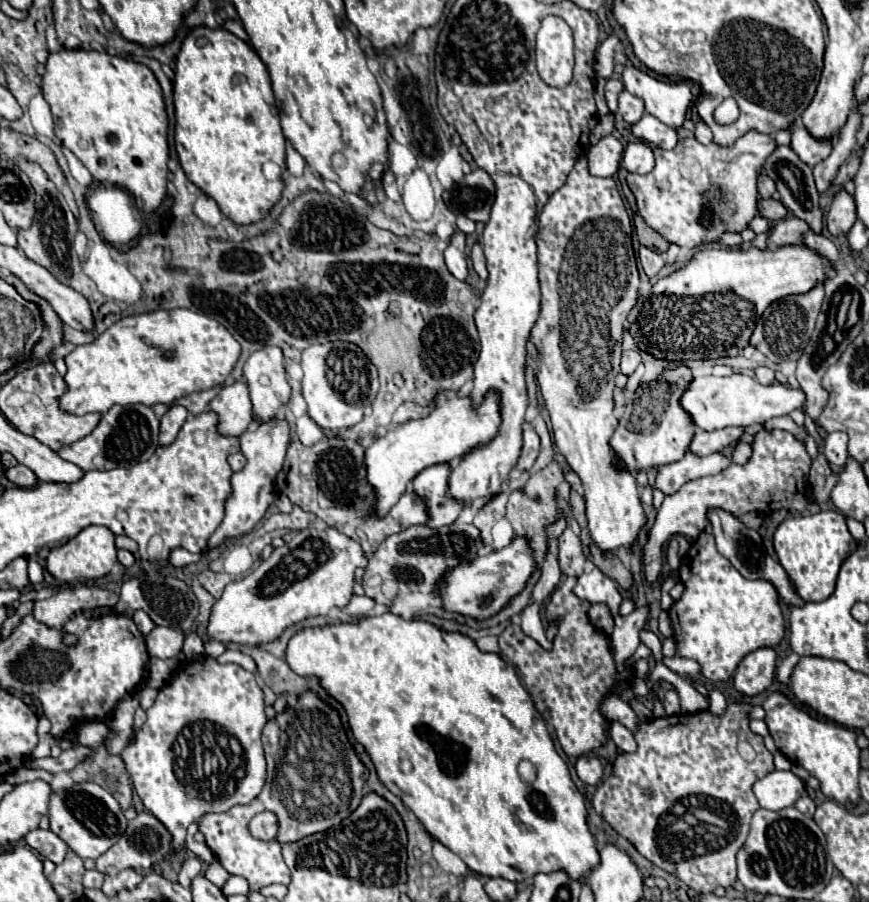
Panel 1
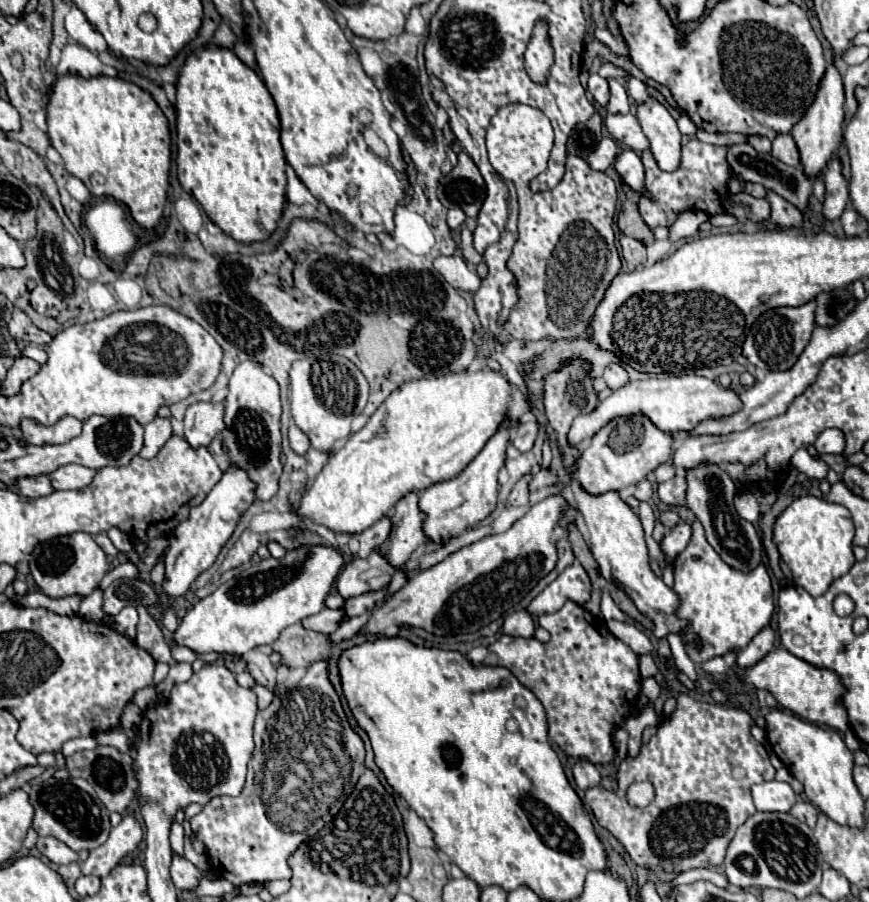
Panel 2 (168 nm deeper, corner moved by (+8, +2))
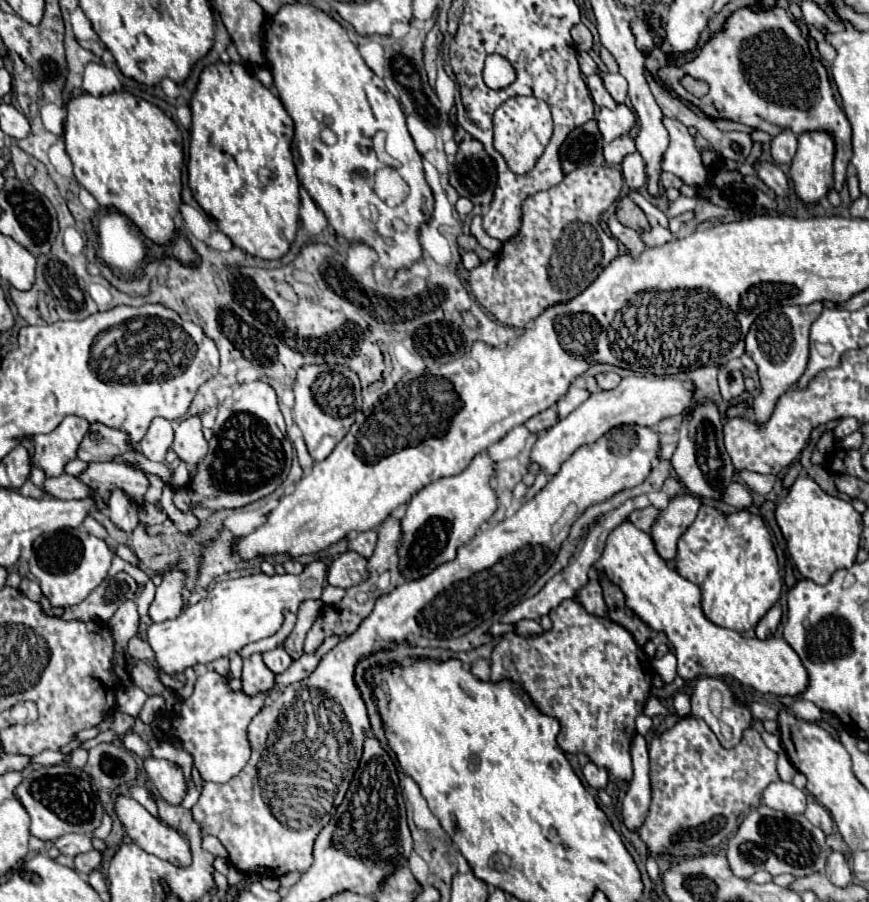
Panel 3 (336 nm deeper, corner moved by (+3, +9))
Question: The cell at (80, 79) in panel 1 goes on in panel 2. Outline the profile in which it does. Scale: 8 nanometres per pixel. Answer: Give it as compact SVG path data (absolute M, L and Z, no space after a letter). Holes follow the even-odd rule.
M62 75L56 79L54 93L46 107L48 117L48 135L52 141L52 147L62 155L64 167L70 175L78 177L94 197L112 197L124 207L128 207L132 219L144 227L154 229L164 213L164 205L168 199L168 187L170 187L170 161L172 161L172 149L170 149L170 127L156 105L156 101L150 97L150 93L142 91L138 85L122 81L118 77L74 77L74 75Z

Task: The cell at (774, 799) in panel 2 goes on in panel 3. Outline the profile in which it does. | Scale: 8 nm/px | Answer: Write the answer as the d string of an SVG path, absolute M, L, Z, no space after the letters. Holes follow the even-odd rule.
M777 780L771 782L771 786L767 786L767 790L763 792L763 804L773 810L781 810L785 814L803 814L807 796L791 782Z

